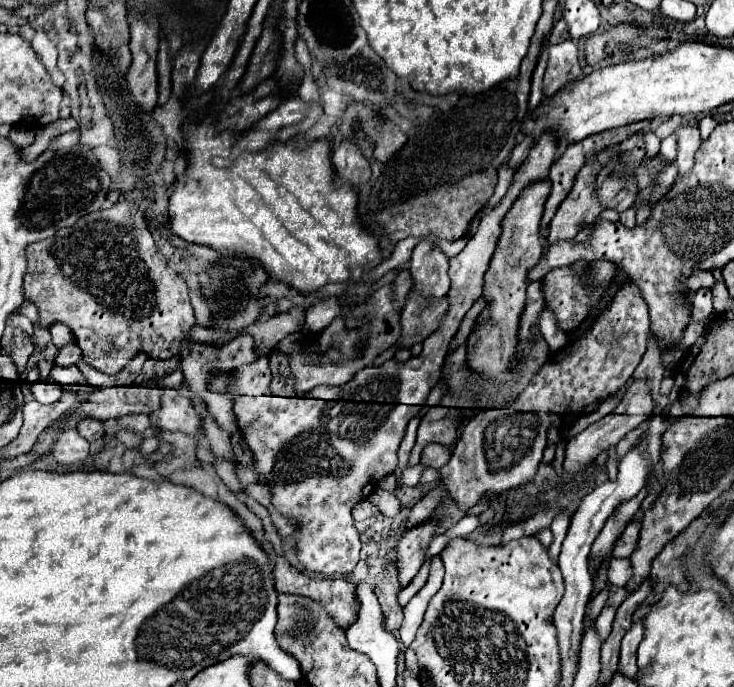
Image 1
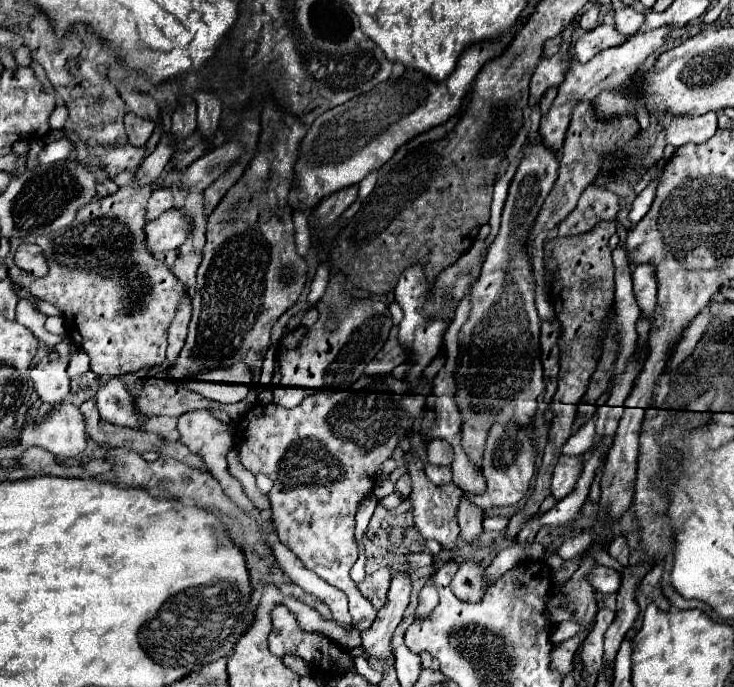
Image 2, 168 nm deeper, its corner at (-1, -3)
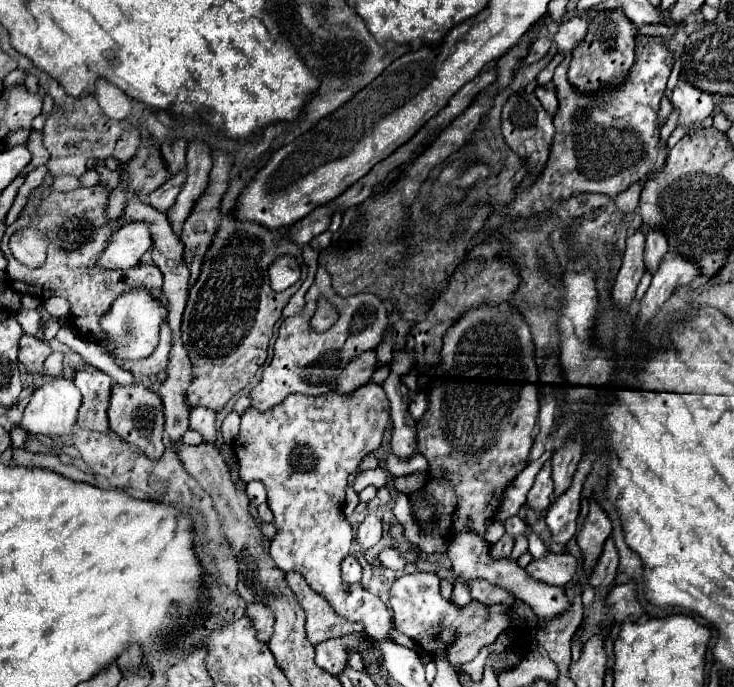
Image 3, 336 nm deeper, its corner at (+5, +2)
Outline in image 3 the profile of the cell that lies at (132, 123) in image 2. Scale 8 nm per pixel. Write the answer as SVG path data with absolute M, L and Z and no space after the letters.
M127 130L123 138L117 142L113 158L121 164L127 164L135 156L137 148L139 148L139 130Z

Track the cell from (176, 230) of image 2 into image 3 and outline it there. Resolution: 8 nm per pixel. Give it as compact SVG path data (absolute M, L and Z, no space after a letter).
M125 224L109 238L97 264L103 270L127 270L139 262L151 248L151 242L149 224Z

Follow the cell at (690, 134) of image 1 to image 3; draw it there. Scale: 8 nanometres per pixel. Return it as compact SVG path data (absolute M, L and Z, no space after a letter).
M679 82L673 90L673 104L679 108L679 124L697 124L713 114L713 94L699 90L691 82Z

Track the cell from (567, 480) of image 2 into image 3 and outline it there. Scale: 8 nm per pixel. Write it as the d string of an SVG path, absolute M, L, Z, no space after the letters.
M547 460L543 468L539 470L529 494L525 506L533 512L543 512L551 506L551 494L553 494L553 480L551 480L551 462Z

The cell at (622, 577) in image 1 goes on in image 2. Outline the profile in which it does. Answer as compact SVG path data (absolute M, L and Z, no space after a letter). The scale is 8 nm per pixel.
M597 565L595 571L591 571L591 585L593 585L599 593L605 593L605 595L617 593L619 583L621 583L621 575L619 575L619 571L615 571L615 569Z

